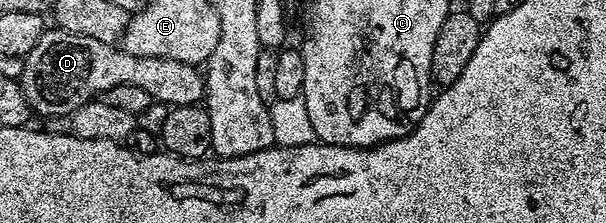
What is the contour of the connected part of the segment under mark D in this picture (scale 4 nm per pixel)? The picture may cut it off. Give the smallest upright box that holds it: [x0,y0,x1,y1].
[19,28,205,118]

